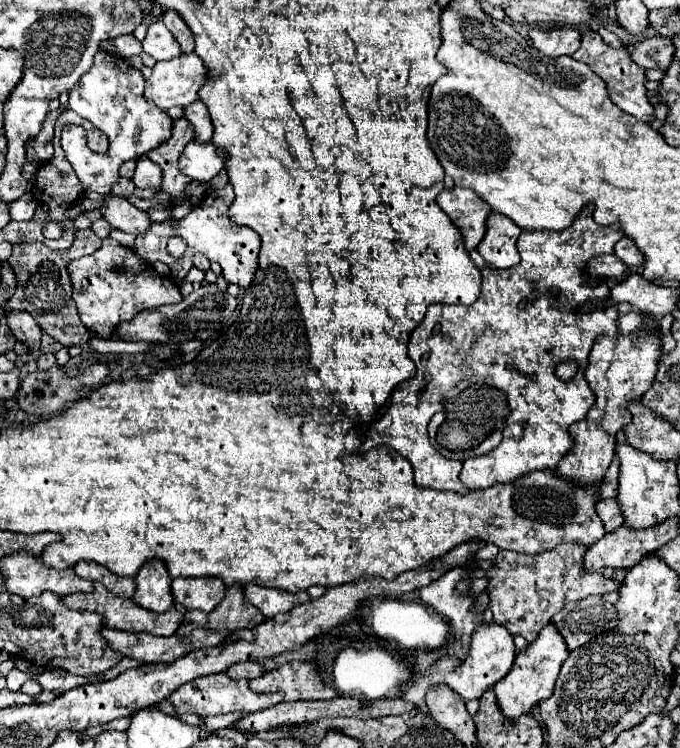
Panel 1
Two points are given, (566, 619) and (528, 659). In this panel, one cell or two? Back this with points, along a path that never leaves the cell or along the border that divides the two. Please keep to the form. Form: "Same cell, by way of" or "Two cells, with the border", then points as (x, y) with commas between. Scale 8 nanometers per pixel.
Two cells, with the border (550, 623), (553, 625), (553, 628), (556, 628), (560, 632), (560, 635), (564, 638), (564, 643), (566, 644), (566, 647), (568, 648), (569, 652)

